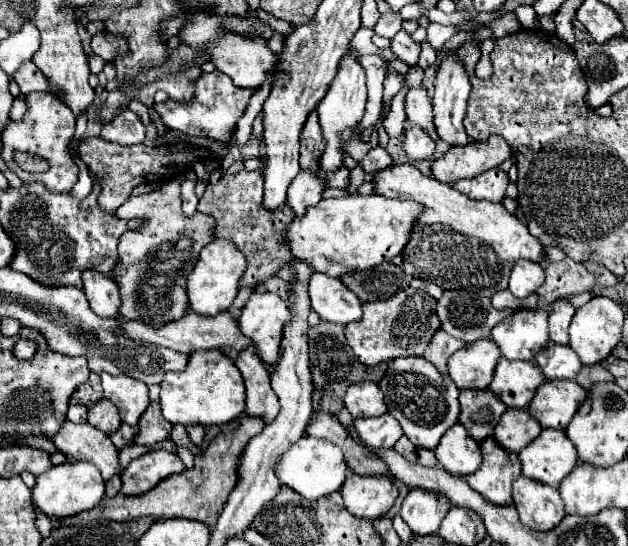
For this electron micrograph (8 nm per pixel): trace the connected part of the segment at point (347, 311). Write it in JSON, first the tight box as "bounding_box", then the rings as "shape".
{"bounding_box":[308,272,362,324],"shape":[[[314,272],[310,276],[308,294],[312,300],[312,310],[326,322],[350,324],[362,318],[362,302],[338,278]]]}

